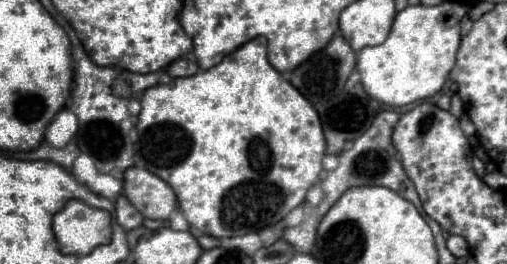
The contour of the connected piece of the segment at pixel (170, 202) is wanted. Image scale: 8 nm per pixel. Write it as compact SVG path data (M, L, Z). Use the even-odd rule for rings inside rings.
M129 168L125 172L123 190L129 202L145 218L169 220L171 214L179 210L179 202L171 186L167 186L167 182L163 182L159 176L151 174L145 168Z

